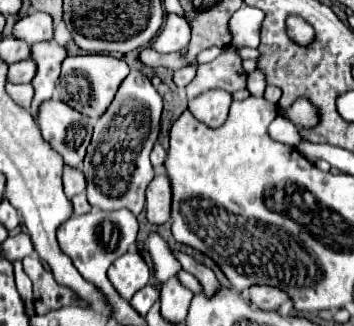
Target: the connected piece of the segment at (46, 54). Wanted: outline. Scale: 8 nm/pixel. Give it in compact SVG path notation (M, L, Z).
M41 41L31 47L31 59L37 63L37 75L33 77L33 103L31 103L31 115L37 119L37 107L49 97L53 97L53 89L57 83L57 77L61 73L61 61L67 57L65 47L57 45L55 41Z

